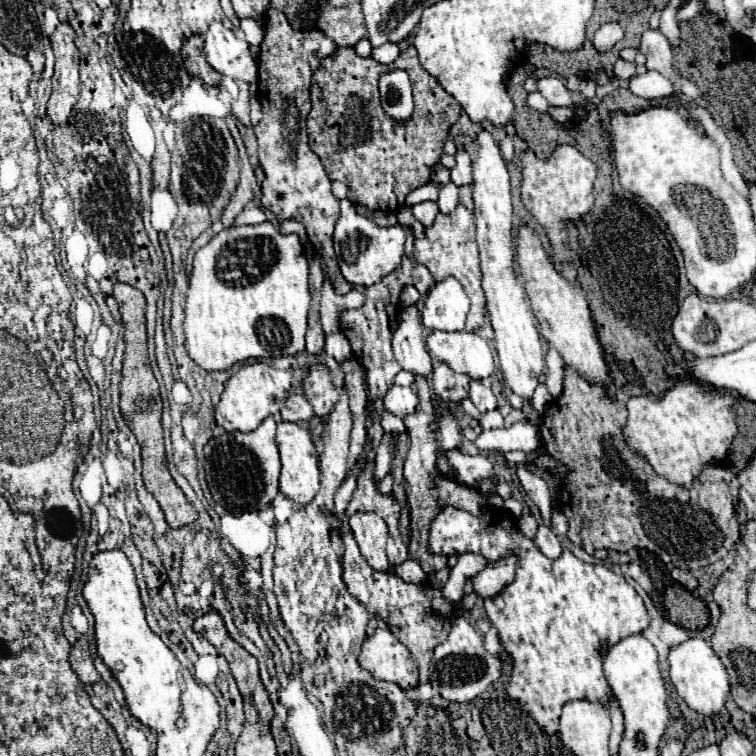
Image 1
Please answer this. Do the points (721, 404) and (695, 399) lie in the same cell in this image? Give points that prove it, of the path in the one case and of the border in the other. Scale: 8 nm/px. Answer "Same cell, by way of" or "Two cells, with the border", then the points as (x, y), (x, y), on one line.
Same cell, by way of (708, 408)

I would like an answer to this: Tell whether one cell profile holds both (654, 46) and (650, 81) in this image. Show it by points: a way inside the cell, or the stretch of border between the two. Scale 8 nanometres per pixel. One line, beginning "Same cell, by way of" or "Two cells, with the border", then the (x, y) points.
Two cells, with the border (648, 71), (654, 70), (660, 72), (667, 80), (669, 80), (669, 82), (672, 84), (673, 96)

